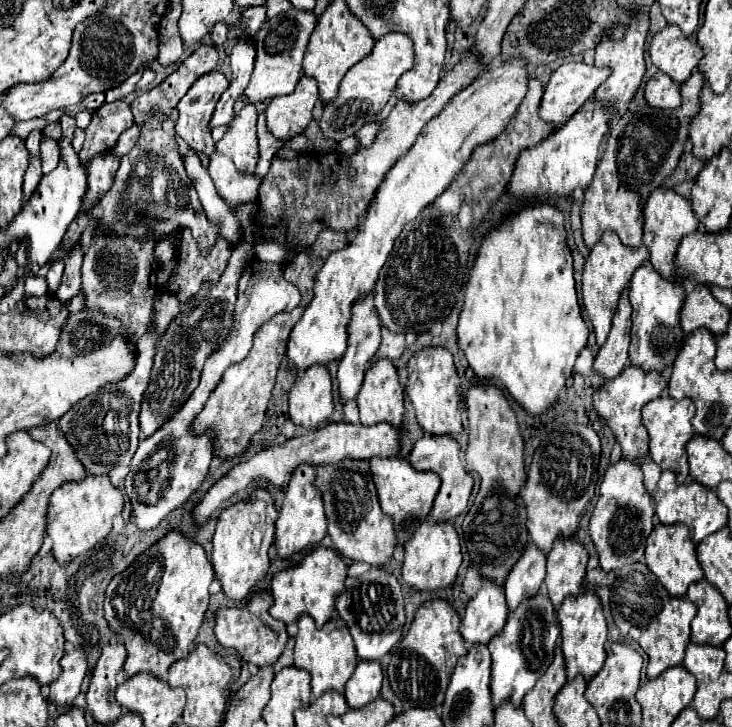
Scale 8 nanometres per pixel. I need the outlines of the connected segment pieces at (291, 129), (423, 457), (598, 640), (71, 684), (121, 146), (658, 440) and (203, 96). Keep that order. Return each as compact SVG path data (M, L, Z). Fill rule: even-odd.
M302 77L294 93L276 97L268 103L266 107L268 131L282 141L302 133L306 125L312 121L312 109L318 99L320 95L316 81L310 77Z
M426 435L426 437L418 439L414 443L412 451L410 451L408 461L410 461L410 465L416 471L418 469L428 469L428 471L434 471L436 475L440 475L440 479L442 479L440 493L436 495L434 507L430 511L430 517L434 521L452 521L458 515L468 511L468 501L470 501L474 479L464 469L464 465L460 463L460 445L458 445L458 441L452 435Z
M584 591L576 597L568 597L560 609L558 609L558 619L560 619L560 631L562 631L562 653L566 659L566 671L568 671L568 681L576 679L578 675L586 677L590 681L606 661L606 619L602 613L602 605L596 593Z
M72 651L72 653L64 653L62 657L62 675L50 683L50 695L48 699L54 705L68 705L76 699L76 695L80 693L82 681L88 673L88 665L86 665L86 657L80 651Z
M134 123L128 131L124 131L124 133L120 135L120 139L118 139L116 147L112 149L112 153L114 153L114 155L124 155L124 153L128 153L128 151L136 145L138 135L140 135L140 127Z
M658 397L642 407L642 423L650 435L650 455L654 463L658 463L664 471L666 469L674 471L678 477L678 483L684 483L690 473L684 445L694 437L694 429L690 425L692 417L694 417L694 405L692 401L688 401L688 397L680 401L676 401L674 397Z
M212 71L202 75L190 91L178 103L178 121L176 133L182 137L194 151L202 151L206 155L214 153L214 141L210 135L210 121L220 99L220 93L228 87L228 79L220 71Z

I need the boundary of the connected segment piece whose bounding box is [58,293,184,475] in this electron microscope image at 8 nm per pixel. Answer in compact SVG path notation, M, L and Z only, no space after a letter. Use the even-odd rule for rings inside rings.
M158 293L154 299L154 331L138 339L138 357L134 371L124 377L122 381L108 383L96 393L84 397L72 409L58 419L58 429L64 433L66 441L70 441L72 449L76 451L76 457L86 467L90 475L108 475L110 469L116 465L128 465L138 449L138 413L140 413L140 401L142 393L148 387L148 377L152 369L152 357L156 353L156 335L164 333L164 329L170 325L172 317L176 313L184 311L184 305L168 293Z

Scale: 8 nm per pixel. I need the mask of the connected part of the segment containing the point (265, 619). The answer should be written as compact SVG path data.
M256 593L244 607L230 607L220 609L216 613L216 637L218 643L224 647L236 649L244 661L250 661L258 667L268 667L278 661L282 651L288 643L286 625L282 621L276 621L268 609L272 607L272 595L270 593Z

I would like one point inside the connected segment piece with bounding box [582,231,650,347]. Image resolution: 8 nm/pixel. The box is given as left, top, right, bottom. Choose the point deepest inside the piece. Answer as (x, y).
(607, 271)

